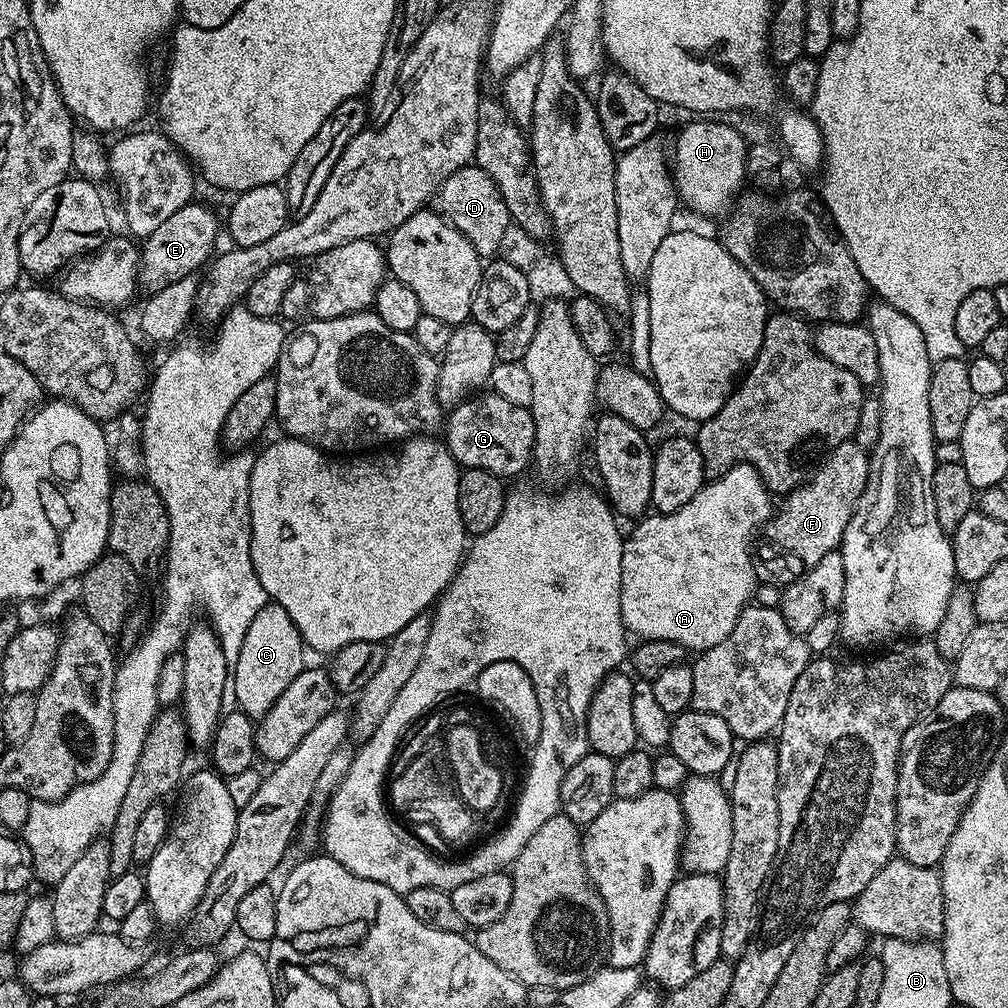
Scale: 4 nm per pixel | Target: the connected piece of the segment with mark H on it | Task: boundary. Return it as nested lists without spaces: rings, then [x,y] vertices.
[[[692,118],[688,125],[676,136],[676,145],[670,148],[670,171],[676,186],[676,194],[681,205],[700,216],[723,217],[741,195],[746,184],[749,141],[736,128],[723,124],[720,118]]]

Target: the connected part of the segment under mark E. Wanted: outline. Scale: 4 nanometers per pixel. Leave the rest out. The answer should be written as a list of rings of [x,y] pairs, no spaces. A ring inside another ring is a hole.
[[[193,202],[182,206],[182,210],[166,218],[166,222],[162,222],[162,226],[154,230],[154,234],[143,237],[139,287],[143,291],[145,288],[145,293],[151,294],[161,292],[166,286],[176,284],[188,276],[196,276],[213,259],[220,232],[222,236],[221,217],[219,220],[206,205]]]

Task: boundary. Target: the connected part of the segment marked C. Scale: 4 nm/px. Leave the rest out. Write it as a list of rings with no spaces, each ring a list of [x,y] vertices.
[[[275,602],[265,604],[248,623],[238,662],[232,666],[232,696],[238,702],[237,707],[256,720],[265,716],[282,691],[304,671],[304,652],[306,645],[286,608]]]

